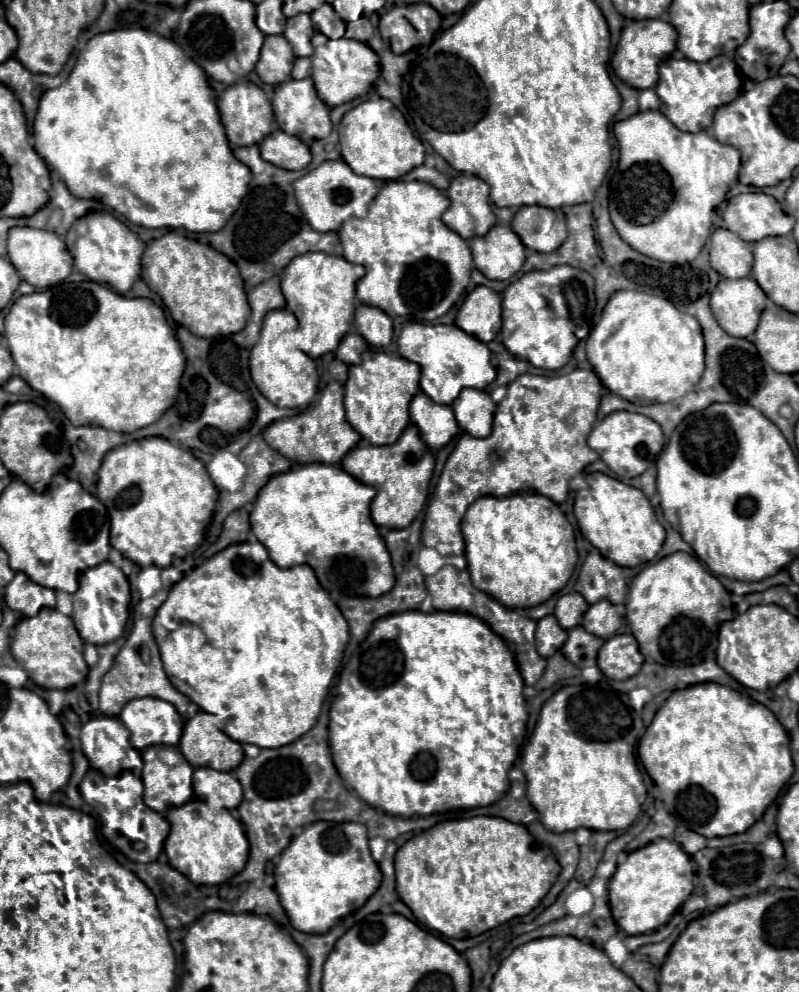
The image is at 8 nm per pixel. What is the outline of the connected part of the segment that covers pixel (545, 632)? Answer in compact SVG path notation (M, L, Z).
M547 615L541 621L537 621L535 645L537 645L537 651L541 657L551 657L553 653L557 653L563 647L565 641L567 641L567 631L563 631L563 627L559 627L559 623L553 615Z

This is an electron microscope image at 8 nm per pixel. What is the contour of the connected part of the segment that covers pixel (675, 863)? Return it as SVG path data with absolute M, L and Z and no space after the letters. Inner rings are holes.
M657 839L627 855L609 883L609 903L617 925L627 935L641 935L665 925L693 891L691 857L669 839ZM623 903L623 911L621 911Z

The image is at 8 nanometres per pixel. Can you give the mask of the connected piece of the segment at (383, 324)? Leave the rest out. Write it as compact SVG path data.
M359 305L355 311L355 331L373 347L385 347L393 339L393 321L387 313L371 305Z

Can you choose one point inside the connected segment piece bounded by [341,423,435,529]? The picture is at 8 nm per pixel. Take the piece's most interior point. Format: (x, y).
(400, 473)

